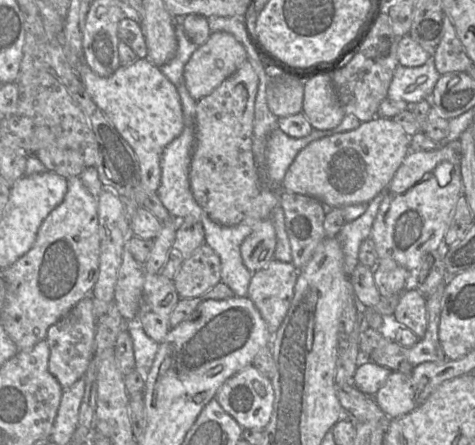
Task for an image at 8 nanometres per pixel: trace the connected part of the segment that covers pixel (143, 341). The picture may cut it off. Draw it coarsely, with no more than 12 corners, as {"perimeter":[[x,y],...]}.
{"perimeter":[[138,318],[125,322],[136,370],[146,376],[159,343],[144,331]]}

